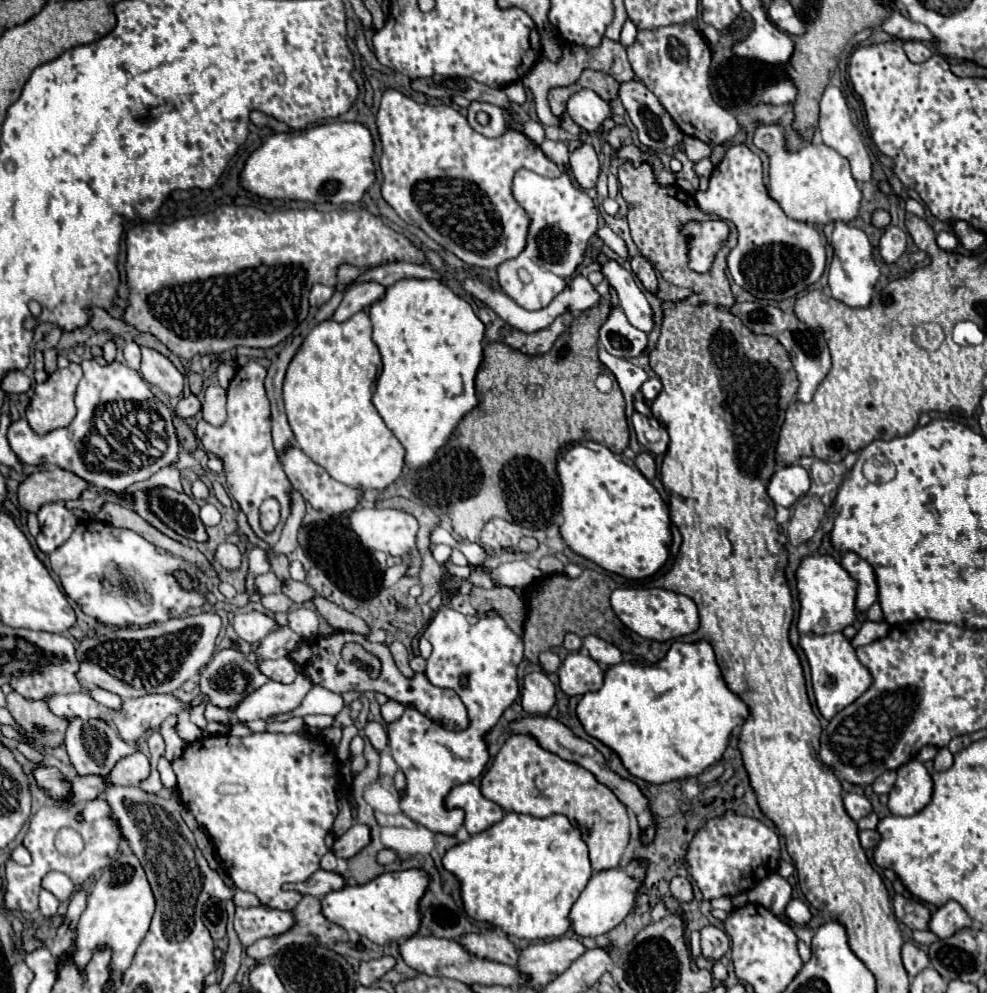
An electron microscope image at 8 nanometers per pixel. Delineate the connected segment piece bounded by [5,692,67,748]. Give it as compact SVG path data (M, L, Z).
M17 692L5 696L5 700L11 716L25 728L35 744L49 748L61 746L67 730L67 720L55 716L43 700L27 700Z

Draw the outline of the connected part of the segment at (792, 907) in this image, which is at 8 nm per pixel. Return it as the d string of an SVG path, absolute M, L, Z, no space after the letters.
M791 900L785 912L787 912L787 916L789 916L793 922L797 922L797 924L801 924L801 926L805 926L805 924L811 920L811 912L809 912L807 904L803 904L801 900Z

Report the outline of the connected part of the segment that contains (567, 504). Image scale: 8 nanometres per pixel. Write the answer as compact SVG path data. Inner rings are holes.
M587 440L587 442L569 444L557 456L557 472L563 486L563 496L561 496L563 524L559 528L559 534L567 548L595 562L603 570L625 576L629 580L653 576L667 562L669 540L673 540L669 508L661 500L653 484L637 468L627 466L607 446Z

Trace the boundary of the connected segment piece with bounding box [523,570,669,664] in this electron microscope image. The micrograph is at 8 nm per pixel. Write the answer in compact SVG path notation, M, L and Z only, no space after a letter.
M585 570L579 578L571 580L565 574L555 574L543 582L543 586L531 594L529 598L529 614L523 630L523 642L525 642L525 658L529 662L537 662L539 654L545 650L551 650L555 646L563 644L563 636L567 632L573 632L577 636L589 636L595 634L615 646L621 646L621 652L631 652L635 656L645 658L647 662L657 662L661 660L663 654L667 652L669 644L667 642L651 642L645 640L637 634L627 634L627 628L617 620L615 612L611 610L609 596L615 590L615 582L611 580L609 574L601 574L595 570Z

